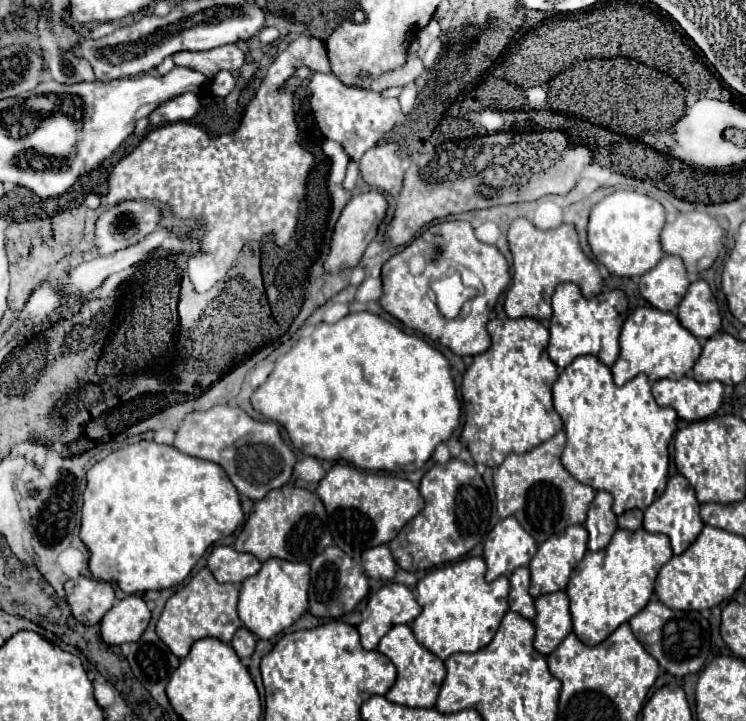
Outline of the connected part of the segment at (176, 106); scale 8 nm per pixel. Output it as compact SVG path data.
M192 92L180 94L162 106L158 106L150 114L150 124L152 126L162 126L162 124L172 124L172 122L186 122L190 120L196 112L200 110L200 98Z

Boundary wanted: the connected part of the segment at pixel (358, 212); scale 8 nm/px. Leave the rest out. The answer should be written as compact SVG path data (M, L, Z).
M370 190L370 192L364 192L364 194L350 198L350 202L340 212L340 218L336 222L336 228L334 228L334 234L330 240L330 252L324 260L324 270L328 274L340 274L342 270L358 266L358 262L366 250L366 244L370 244L374 240L378 224L384 220L386 206L388 204L386 204L384 196L376 190Z

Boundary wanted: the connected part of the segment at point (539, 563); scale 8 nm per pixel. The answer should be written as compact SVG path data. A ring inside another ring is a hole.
M582 524L568 526L562 536L558 536L558 534L550 536L544 544L540 544L536 556L530 562L530 574L532 574L530 594L540 596L540 594L548 594L548 592L566 590L566 584L570 580L570 572L574 570L574 566L586 554L586 544L588 544L588 532L586 532L586 528Z

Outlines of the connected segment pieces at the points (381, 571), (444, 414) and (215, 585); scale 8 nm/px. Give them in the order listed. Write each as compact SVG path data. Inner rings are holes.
M386 544L368 548L362 554L362 564L364 564L366 576L370 576L374 580L392 580L396 574L396 562Z
M354 312L334 324L322 322L314 328L314 332L310 336L300 338L290 352L286 352L282 358L276 360L276 366L274 366L270 378L266 380L266 384L262 384L252 394L252 406L260 414L264 414L268 420L280 422L288 430L292 444L296 448L300 448L304 454L320 458L320 460L344 460L362 470L384 470L384 472L414 472L414 470L422 468L428 462L428 458L432 456L432 452L436 450L436 446L446 442L452 436L454 428L460 424L460 410L462 410L458 394L456 394L456 386L454 386L454 380L450 374L450 362L446 360L446 356L440 350L436 350L434 346L430 346L424 338L404 332L396 324L392 324L372 312Z
M208 568L198 570L178 592L174 592L164 612L156 624L156 634L160 640L178 656L184 658L190 652L190 646L200 638L218 638L222 642L230 642L236 630L242 626L238 612L238 586L236 584L222 584L218 582Z

